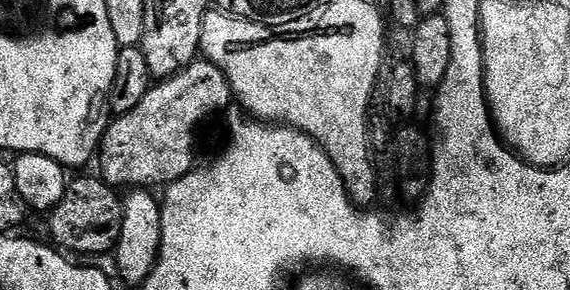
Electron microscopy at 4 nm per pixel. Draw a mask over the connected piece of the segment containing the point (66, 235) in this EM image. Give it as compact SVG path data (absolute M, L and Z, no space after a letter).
M85 174L74 175L77 177L74 180L72 177L66 183L63 198L53 208L53 211L48 213L50 236L48 239L54 245L64 249L66 253L78 252L81 256L96 258L105 253L112 253L116 249L119 234L123 230L125 205L118 189L112 184L105 183L100 175L81 175Z

